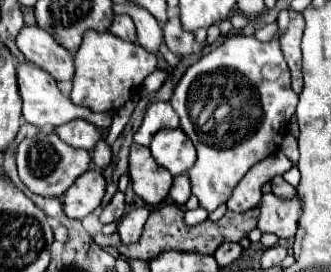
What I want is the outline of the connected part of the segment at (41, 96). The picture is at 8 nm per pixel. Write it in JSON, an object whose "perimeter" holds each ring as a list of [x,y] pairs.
{"perimeter":[[[18,62],[18,68],[16,68],[16,80],[18,80],[18,92],[20,92],[20,98],[22,98],[22,118],[34,126],[46,126],[46,124],[52,124],[52,126],[62,126],[70,120],[76,120],[76,118],[84,118],[88,122],[92,122],[94,126],[98,128],[110,128],[112,126],[112,116],[110,114],[94,114],[90,112],[88,108],[82,108],[82,106],[76,106],[70,102],[68,96],[64,96],[58,86],[56,86],[56,80],[44,72],[42,68],[34,66],[32,62]]]}

